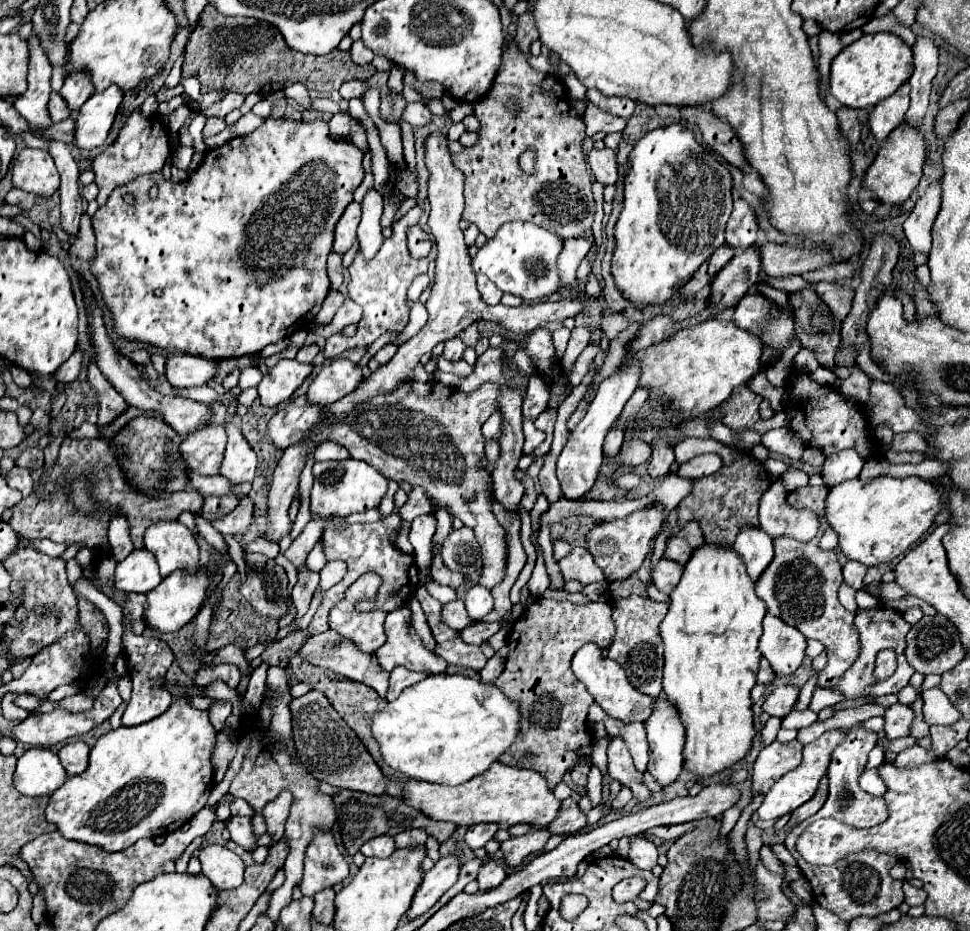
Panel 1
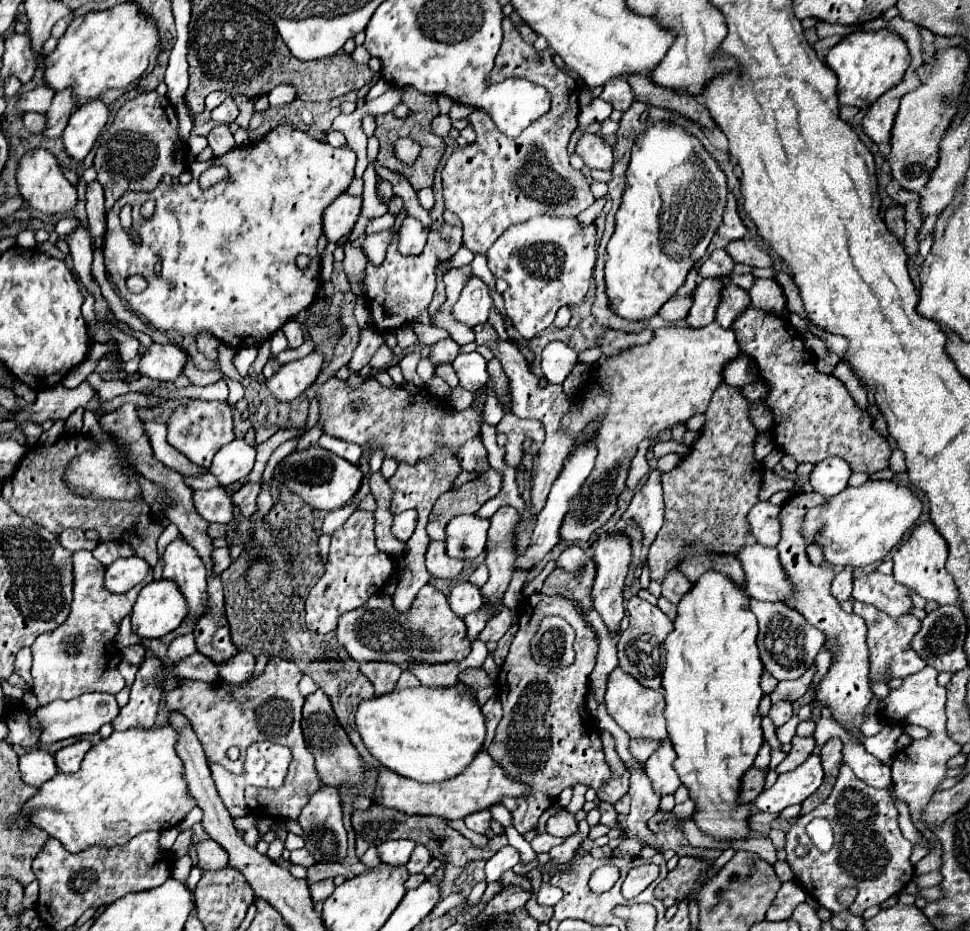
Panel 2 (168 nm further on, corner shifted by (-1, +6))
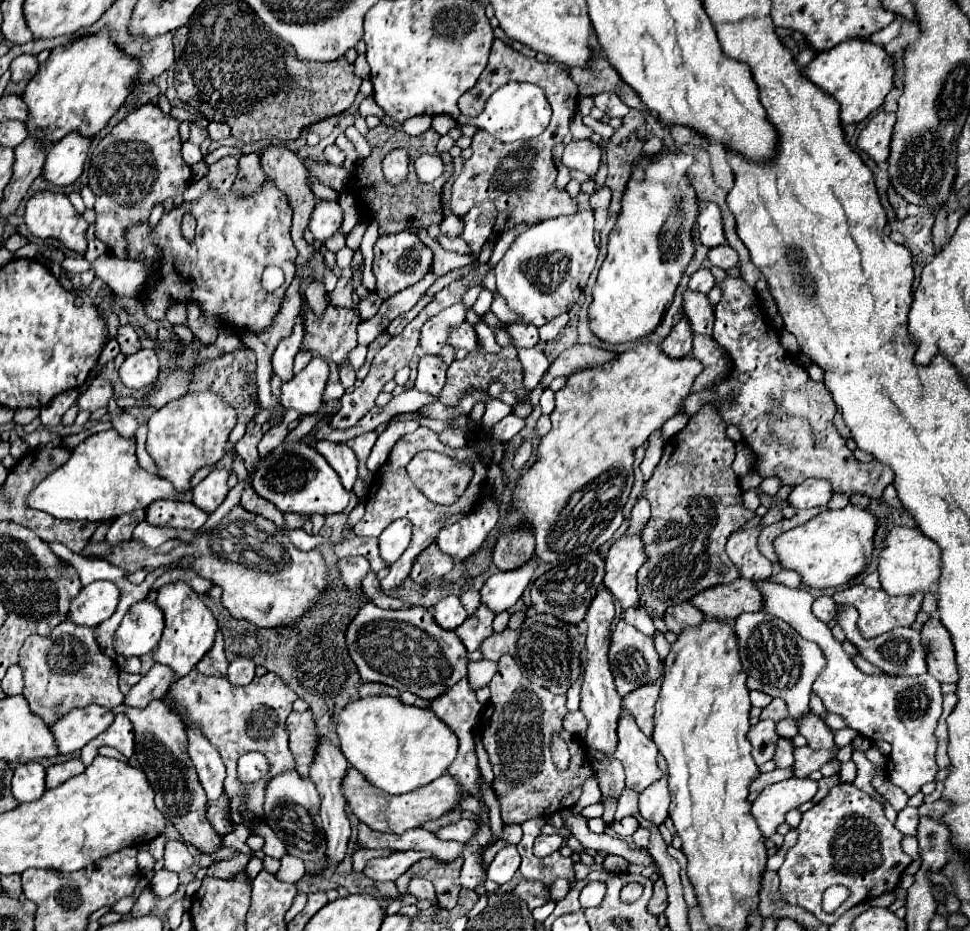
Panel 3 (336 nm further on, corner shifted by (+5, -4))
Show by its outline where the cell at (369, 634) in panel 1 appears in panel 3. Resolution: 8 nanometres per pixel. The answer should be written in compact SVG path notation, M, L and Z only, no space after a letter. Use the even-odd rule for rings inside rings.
M371 602L363 604L345 632L349 656L363 682L381 682L397 690L409 690L433 700L449 686L467 676L467 650L453 630L441 630L423 606L405 610L383 610Z

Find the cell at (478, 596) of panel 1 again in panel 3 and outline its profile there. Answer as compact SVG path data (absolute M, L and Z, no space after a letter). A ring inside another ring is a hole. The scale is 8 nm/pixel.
M447 596L433 608L433 618L445 630L455 630L467 618L459 596Z

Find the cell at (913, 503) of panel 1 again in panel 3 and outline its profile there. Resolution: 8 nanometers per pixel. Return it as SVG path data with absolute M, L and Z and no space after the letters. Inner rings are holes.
M847 504L841 510L823 510L817 518L781 534L775 538L775 552L783 568L797 570L803 576L803 584L811 588L833 588L847 584L867 568L873 558L877 528L879 520L875 514L867 508Z

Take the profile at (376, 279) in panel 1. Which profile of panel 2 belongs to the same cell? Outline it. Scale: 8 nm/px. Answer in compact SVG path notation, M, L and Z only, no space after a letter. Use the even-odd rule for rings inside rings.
M443 224L435 234L429 234L427 248L423 250L421 256L407 258L399 254L397 250L397 234L387 250L387 258L381 266L373 266L371 262L367 264L367 276L365 276L365 288L367 288L367 298L371 302L371 314L373 322L377 324L379 330L393 330L399 326L405 326L413 322L431 302L433 292L435 292L435 266L439 264L437 254L443 252L443 260L451 258L461 246L461 228L459 226L447 226Z

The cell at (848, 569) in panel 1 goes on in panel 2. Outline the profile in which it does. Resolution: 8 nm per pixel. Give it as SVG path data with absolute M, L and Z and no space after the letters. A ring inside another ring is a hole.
M843 568L831 582L831 594L837 602L843 602L851 596L851 584L853 584L853 578L851 578L851 568Z

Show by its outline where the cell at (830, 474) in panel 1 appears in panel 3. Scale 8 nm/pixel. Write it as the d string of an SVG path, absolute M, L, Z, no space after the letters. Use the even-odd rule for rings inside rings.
M809 478L803 484L795 486L787 502L799 510L803 508L827 508L827 502L833 496L833 488L825 478Z

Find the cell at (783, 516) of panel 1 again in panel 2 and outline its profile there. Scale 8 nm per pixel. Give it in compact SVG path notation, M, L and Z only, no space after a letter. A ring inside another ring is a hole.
M757 502L755 508L747 514L749 530L755 536L757 544L777 546L779 542L779 506L771 502Z

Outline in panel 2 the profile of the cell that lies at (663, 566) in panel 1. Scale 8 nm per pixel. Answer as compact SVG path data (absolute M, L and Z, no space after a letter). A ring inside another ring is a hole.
M671 572L667 580L663 580L663 598L667 598L671 604L679 604L679 600L691 590L691 582L683 576L683 572Z

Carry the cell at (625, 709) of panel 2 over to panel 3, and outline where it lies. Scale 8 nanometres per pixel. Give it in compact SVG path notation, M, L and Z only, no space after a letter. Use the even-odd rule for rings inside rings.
M621 714L617 726L617 748L609 758L617 758L625 768L625 784L635 792L645 790L655 780L663 778L665 774L657 768L657 746L651 738L647 738L637 722L633 722L631 714Z

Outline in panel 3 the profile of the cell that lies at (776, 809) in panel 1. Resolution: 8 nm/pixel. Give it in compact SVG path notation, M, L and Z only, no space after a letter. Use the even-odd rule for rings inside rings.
M789 778L767 786L751 806L751 814L765 838L775 834L777 826L785 822L785 814L809 802L817 792L817 782L811 778Z

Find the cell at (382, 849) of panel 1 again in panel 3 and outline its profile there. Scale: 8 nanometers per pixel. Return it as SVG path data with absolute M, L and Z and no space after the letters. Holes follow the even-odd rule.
M396 851L391 856L369 860L363 872L369 878L377 880L377 882L385 882L385 880L393 880L395 882L401 874L405 874L405 870L409 870L409 866L413 866L421 858L431 857L432 854L427 851Z

